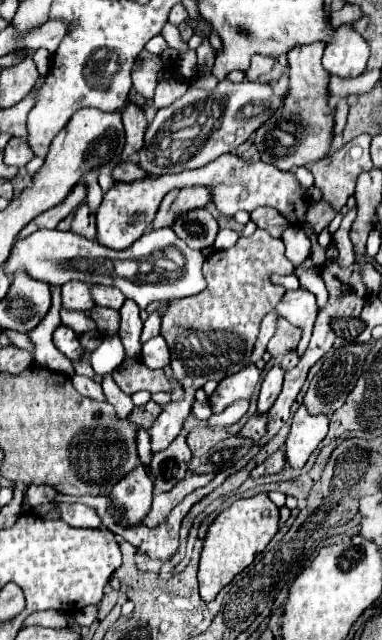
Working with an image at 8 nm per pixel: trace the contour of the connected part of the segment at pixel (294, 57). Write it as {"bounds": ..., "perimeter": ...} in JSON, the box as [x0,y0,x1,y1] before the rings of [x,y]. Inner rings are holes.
{"bounds":[254,43,332,171],"perimeter":[[[310,43],[310,45],[296,45],[288,51],[288,63],[290,63],[290,89],[288,93],[304,93],[290,95],[284,103],[282,115],[270,117],[268,123],[264,123],[254,137],[254,145],[258,147],[260,159],[264,163],[272,163],[280,171],[288,171],[292,167],[302,167],[306,163],[318,161],[318,157],[324,157],[332,143],[332,111],[328,107],[328,79],[330,75],[324,71],[320,59],[324,53],[326,43]]]}

